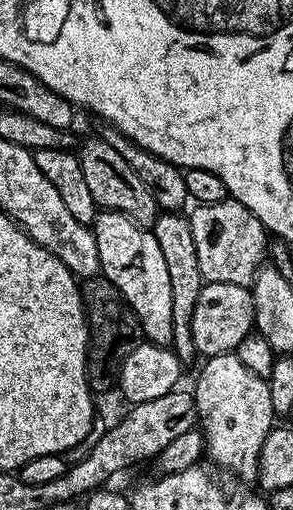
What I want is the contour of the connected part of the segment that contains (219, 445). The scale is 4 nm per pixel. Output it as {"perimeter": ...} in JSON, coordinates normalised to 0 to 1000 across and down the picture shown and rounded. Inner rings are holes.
{"perimeter":[[[788,690],[710,700],[696,712],[672,737],[672,755],[655,755],[652,767],[672,792],[679,831],[700,851],[710,900],[758,920],[785,918],[768,922],[826,943],[874,943],[887,882],[901,861],[939,837],[915,743],[843,725],[843,718],[829,718],[829,710]]]}

